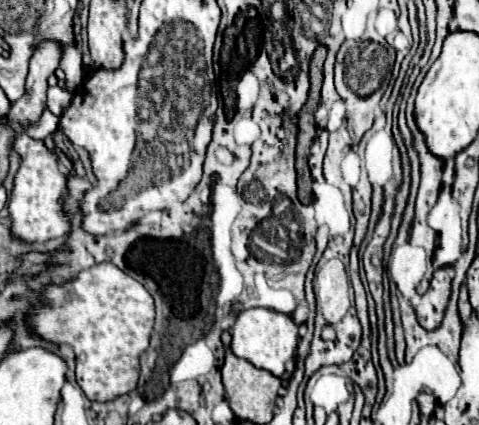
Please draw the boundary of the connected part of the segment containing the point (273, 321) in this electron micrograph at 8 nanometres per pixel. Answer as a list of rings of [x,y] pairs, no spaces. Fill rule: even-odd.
[[[248,308],[236,316],[236,324],[232,326],[230,348],[238,358],[248,360],[256,368],[268,370],[274,376],[282,376],[286,360],[296,354],[296,346],[298,346],[298,326],[292,322],[288,314],[278,314],[268,308]]]

